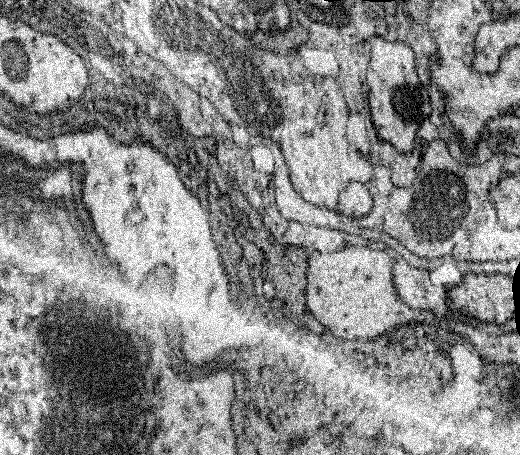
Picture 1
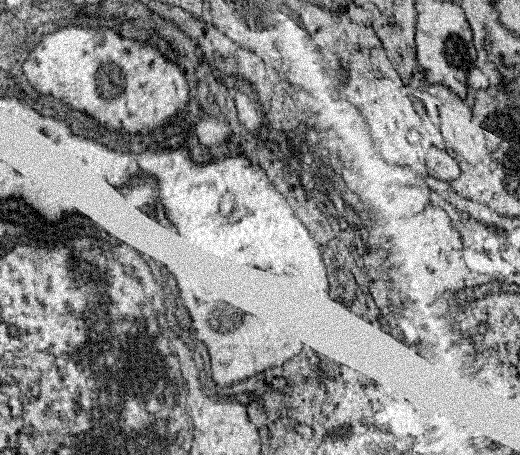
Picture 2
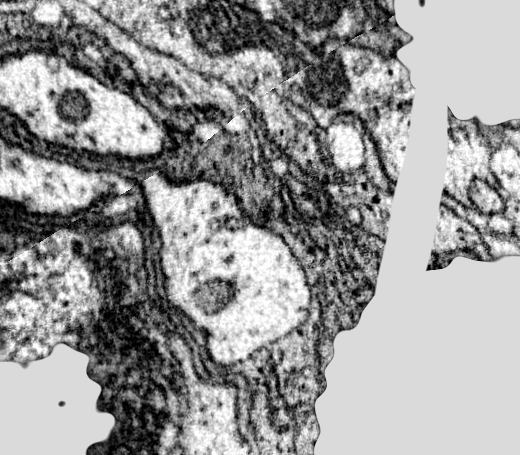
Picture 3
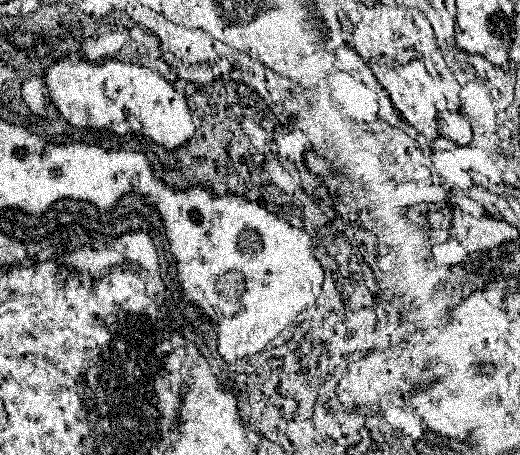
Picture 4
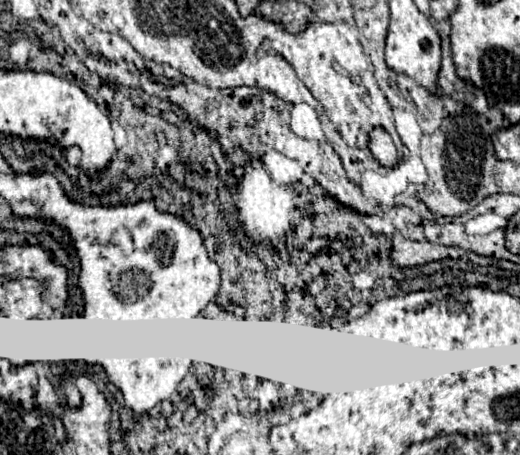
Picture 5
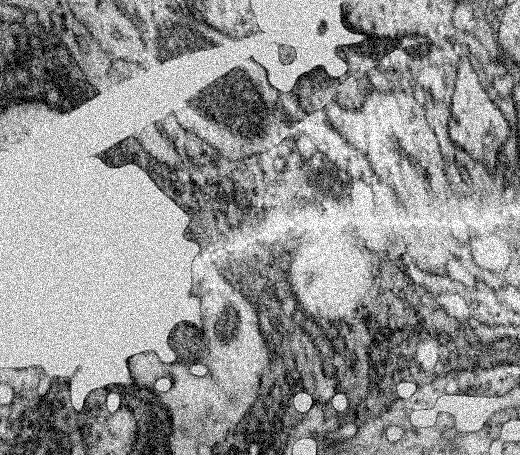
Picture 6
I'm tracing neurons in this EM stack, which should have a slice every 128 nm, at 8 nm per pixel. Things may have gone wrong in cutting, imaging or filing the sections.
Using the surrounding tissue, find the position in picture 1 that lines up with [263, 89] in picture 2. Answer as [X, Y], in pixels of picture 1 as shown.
[173, 105]

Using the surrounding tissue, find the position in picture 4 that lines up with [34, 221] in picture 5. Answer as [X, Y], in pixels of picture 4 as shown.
[120, 229]

